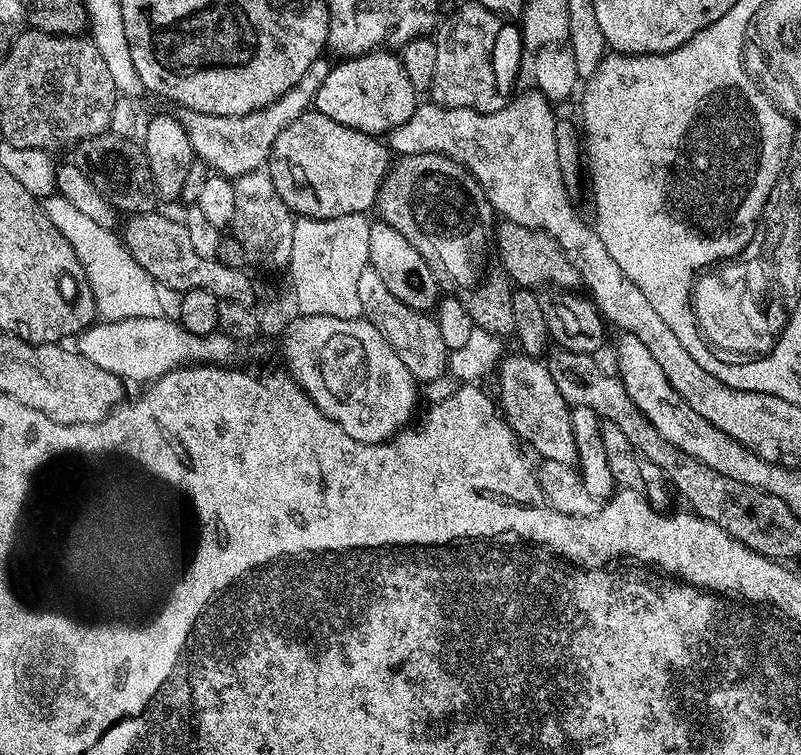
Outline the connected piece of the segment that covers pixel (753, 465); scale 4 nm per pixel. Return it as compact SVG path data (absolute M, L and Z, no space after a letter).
M621 331L619 335L616 340L616 356L620 359L618 376L630 398L640 408L642 415L656 427L658 434L678 450L702 461L710 469L725 474L732 481L754 486L776 496L776 484L782 475L781 469L776 469L773 461L756 455L751 448L730 439L710 421L698 415L670 386L662 366L658 366L654 354L650 354L648 347L634 334Z

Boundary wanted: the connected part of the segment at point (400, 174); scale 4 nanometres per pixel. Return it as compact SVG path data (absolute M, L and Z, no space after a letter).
M422 152L400 156L399 159L389 167L388 177L384 179L380 187L380 193L376 196L375 207L380 208L379 215L394 230L398 230L408 239L410 243L420 242L420 228L424 230L424 216L432 214L438 228L448 236L452 228L464 226L468 222L494 222L494 211L492 203L488 200L488 195L484 193L482 187L471 172L467 171L463 164L453 160L451 156L443 156L441 152Z

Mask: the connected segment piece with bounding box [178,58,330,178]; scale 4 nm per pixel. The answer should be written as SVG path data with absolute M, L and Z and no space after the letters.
M324 58L315 60L310 70L306 70L302 78L298 78L298 82L290 86L290 90L286 90L280 98L270 102L265 108L259 108L250 114L215 116L202 114L200 111L181 111L178 119L188 135L195 159L211 169L213 173L229 178L261 171L269 163L278 134L282 134L282 130L286 130L286 126L290 126L294 118L298 118L313 107L322 82L326 82L326 74L330 67L329 61L326 60Z

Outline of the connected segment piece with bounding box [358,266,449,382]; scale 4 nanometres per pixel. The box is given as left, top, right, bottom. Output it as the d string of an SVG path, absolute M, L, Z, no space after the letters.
M370 266L364 268L361 277L358 278L358 298L361 309L365 313L372 312L368 314L371 314L376 326L390 342L398 358L401 358L402 364L406 365L419 381L443 377L447 371L449 350L444 344L442 330L440 330L437 319L427 313L406 307L390 293L381 275Z

